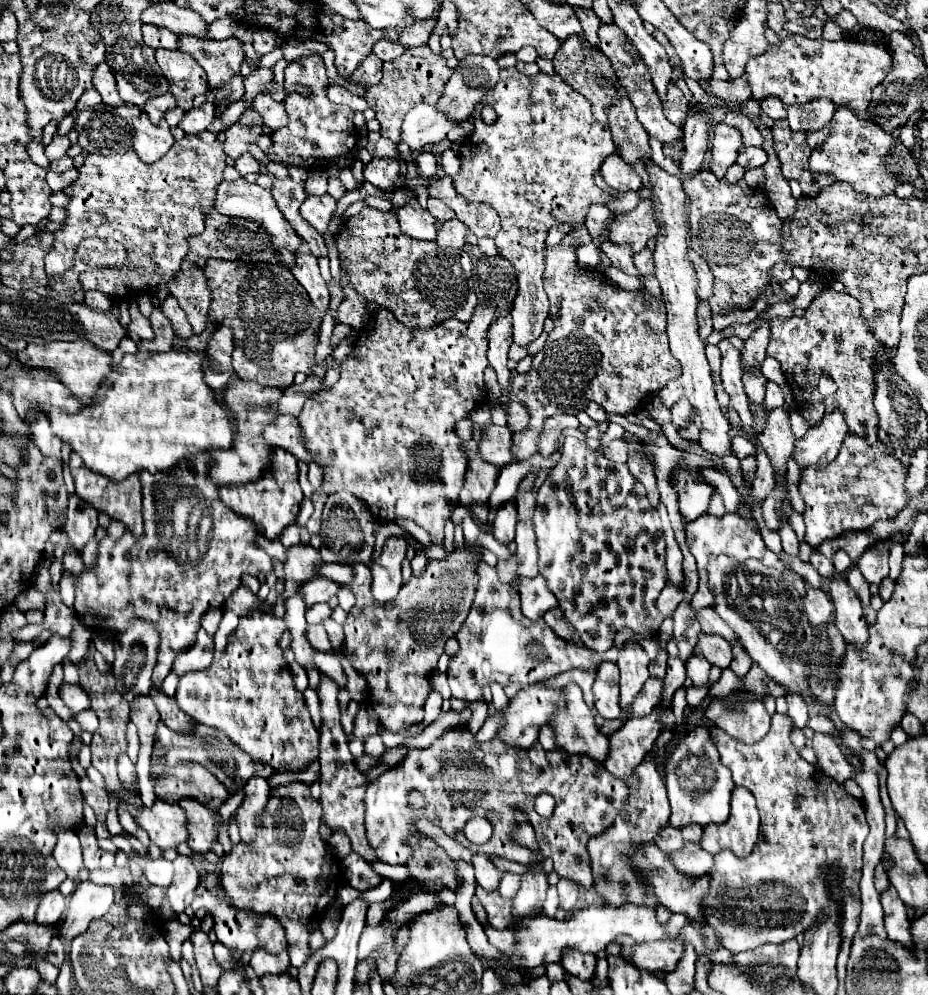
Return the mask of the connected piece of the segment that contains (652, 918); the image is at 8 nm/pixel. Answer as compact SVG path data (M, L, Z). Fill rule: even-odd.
M625 904L619 908L591 906L591 908L575 910L573 914L569 914L563 920L549 918L545 914L539 918L531 918L531 922L527 922L527 930L523 930L523 934L515 934L517 944L509 952L509 966L537 968L539 964L545 964L545 962L547 964L559 962L563 946L575 946L581 952L597 954L609 942L613 942L615 936L619 936L619 934L627 934L627 936L635 938L637 942L641 942L641 940L669 940L667 926L659 924L653 908L641 908L641 906L633 906L633 904Z

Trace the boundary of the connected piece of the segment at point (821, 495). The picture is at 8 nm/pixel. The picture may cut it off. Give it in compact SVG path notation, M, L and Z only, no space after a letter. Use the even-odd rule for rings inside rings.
M849 432L837 458L827 468L809 466L801 474L799 494L805 502L805 540L817 546L825 538L837 538L849 530L867 530L879 520L895 518L907 504L907 474L909 468L889 452L885 442L877 440L871 446L865 438Z

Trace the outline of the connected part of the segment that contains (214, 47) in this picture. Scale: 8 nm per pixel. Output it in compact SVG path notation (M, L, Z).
M179 38L179 50L191 54L207 72L209 90L207 94L194 98L193 106L204 102L215 102L217 92L227 84L231 77L240 72L240 63L245 60L243 42L237 38L199 42L199 38Z

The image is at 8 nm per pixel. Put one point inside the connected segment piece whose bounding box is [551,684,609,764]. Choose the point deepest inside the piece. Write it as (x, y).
(575, 731)

